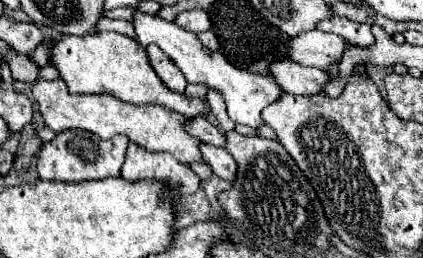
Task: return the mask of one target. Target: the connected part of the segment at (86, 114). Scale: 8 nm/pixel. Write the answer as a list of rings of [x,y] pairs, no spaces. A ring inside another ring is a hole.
[[[63,80],[35,82],[33,96],[39,102],[39,110],[43,114],[45,126],[49,126],[55,132],[63,132],[69,128],[81,128],[81,130],[93,132],[105,140],[115,134],[123,134],[131,142],[135,142],[137,146],[141,146],[149,152],[173,154],[175,160],[185,166],[189,166],[191,162],[205,162],[199,152],[201,140],[187,134],[187,130],[185,130],[185,124],[189,122],[189,118],[185,118],[177,112],[171,112],[163,106],[157,106],[157,104],[155,106],[153,104],[135,106],[135,104],[123,102],[109,94],[69,94]]]

